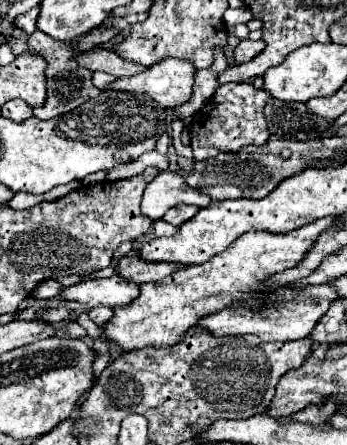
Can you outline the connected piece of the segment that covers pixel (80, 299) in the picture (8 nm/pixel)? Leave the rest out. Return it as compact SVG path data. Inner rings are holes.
M110 276L102 280L86 280L76 286L68 286L62 290L62 298L68 302L78 302L84 308L116 308L130 304L138 296L138 290L140 284L132 284L122 276Z

